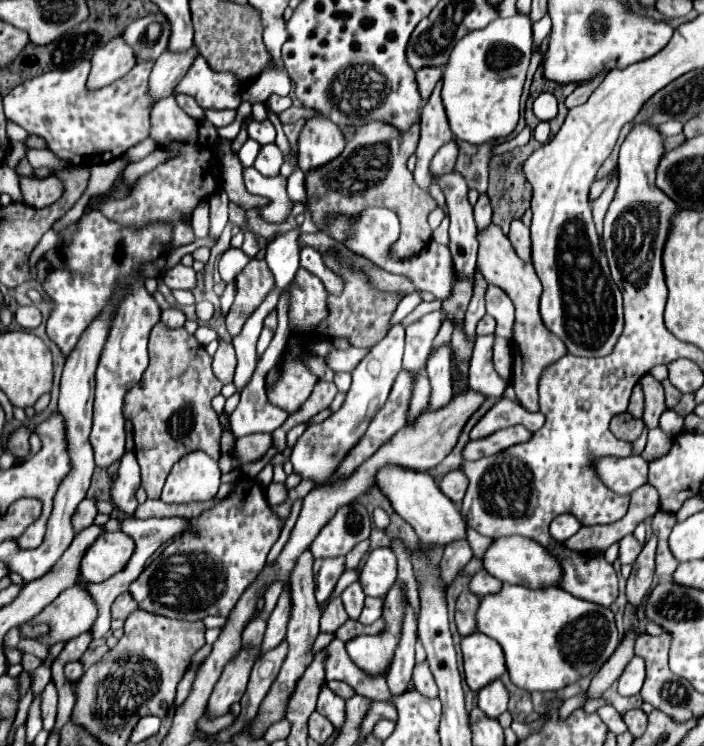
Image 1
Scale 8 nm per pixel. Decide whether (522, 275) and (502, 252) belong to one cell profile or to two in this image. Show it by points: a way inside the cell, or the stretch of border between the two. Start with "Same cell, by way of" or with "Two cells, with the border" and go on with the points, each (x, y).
Same cell, by way of (509, 265)

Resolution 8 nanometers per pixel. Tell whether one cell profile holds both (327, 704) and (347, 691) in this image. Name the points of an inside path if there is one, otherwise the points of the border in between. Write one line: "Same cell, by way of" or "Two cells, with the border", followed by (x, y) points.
Two cells, with the border (326, 685), (336, 695), (338, 695), (338, 697), (342, 697), (342, 699), (346, 700)

